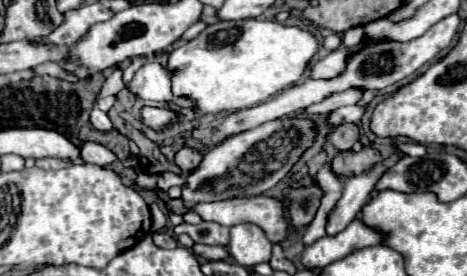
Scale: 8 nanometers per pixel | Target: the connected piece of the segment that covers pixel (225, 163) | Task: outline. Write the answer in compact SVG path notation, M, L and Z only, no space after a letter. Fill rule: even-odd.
M301 117L275 119L225 139L217 147L209 149L203 161L185 177L185 187L181 187L183 205L187 209L193 209L195 205L205 201L211 203L231 197L263 195L291 171L291 167L297 163L303 151L313 143L313 137L313 121Z

